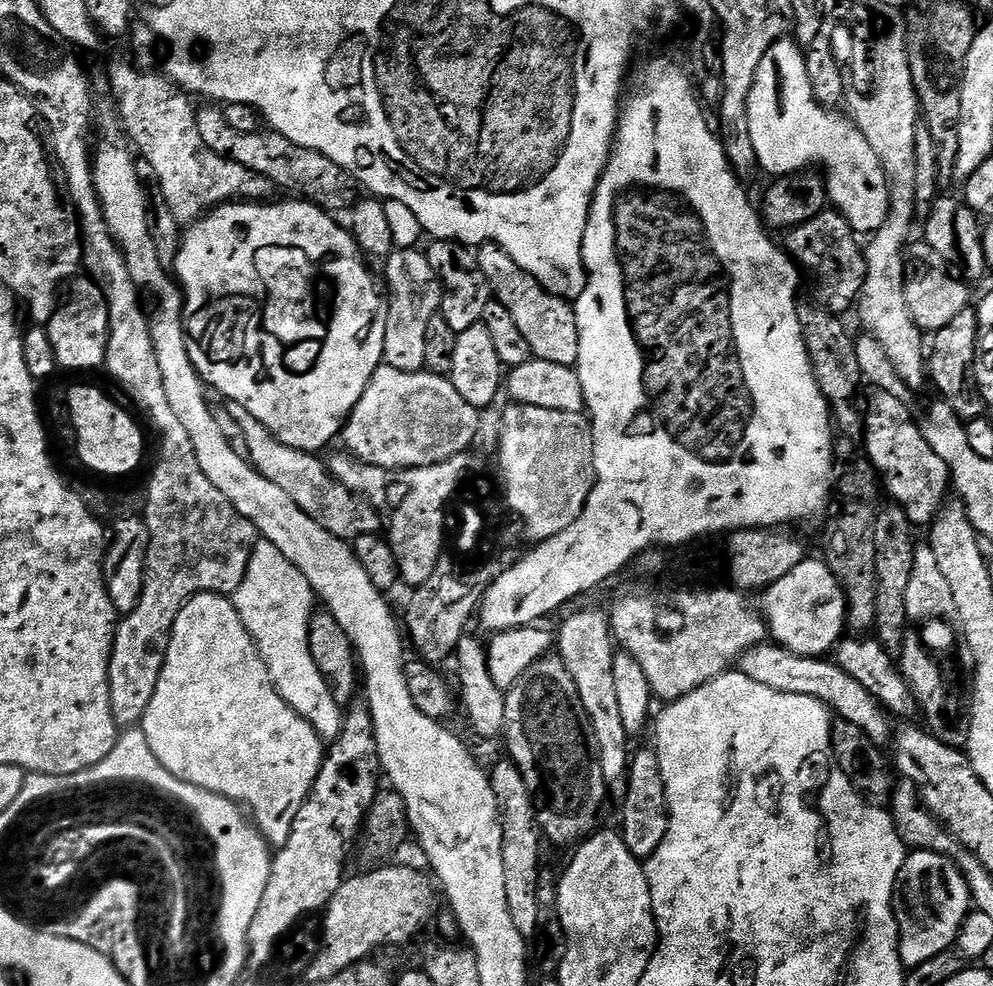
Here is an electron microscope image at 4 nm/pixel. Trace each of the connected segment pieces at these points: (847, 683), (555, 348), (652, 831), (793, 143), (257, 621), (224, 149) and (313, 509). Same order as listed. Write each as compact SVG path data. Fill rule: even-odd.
M761 642L748 649L738 661L738 671L746 674L746 678L754 678L754 682L762 682L762 686L770 686L770 690L778 690L778 694L802 694L806 698L818 698L839 719L854 722L862 734L875 744L887 745L894 736L894 724L889 713L880 701L866 690L866 686L854 682L850 674L828 658L798 656L775 642Z
M481 244L478 248L480 265L488 279L491 295L510 310L518 330L530 342L530 350L537 360L558 362L558 366L573 367L578 362L578 322L575 307L563 296L550 296L514 258L510 258L496 244Z
M655 751L640 752L628 762L628 789L620 808L620 825L618 831L626 842L626 850L634 854L637 860L646 862L662 846L668 829L668 803L666 786L662 782L662 766L658 766Z
M785 38L766 50L766 58L762 58L758 66L758 74L754 78L754 86L748 99L750 134L747 139L752 143L761 166L769 172L769 177L791 176L794 172L819 166L826 173L831 207L847 218L856 233L874 234L888 218L888 183L882 170L882 162L878 162L878 154L870 150L870 142L866 142L862 130L858 130L851 118L847 115L839 116L836 110L826 110L825 105L816 101L814 90L810 86L810 74L806 74L806 56L802 48L800 52L799 47L801 45L795 39Z
M263 538L257 539L255 546L252 547L252 557L246 574L238 590L231 597L231 602L238 610L242 626L246 626L250 638L256 644L256 649L260 651L260 657L266 662L272 685L276 687L280 697L298 715L306 718L306 722L310 722L310 726L321 740L325 742L336 740L342 730L344 712L341 704L334 702L334 694L330 694L326 686L326 678L318 674L318 666L314 666L314 658L310 654L308 635L310 634L310 622L318 608L318 597L312 591L310 582L306 582L306 574L302 574L302 570L298 570L298 566L294 566L294 562L290 562L290 558L282 554L282 550L278 550L278 546L274 546Z
M201 107L197 111L198 134L202 134L202 142L210 151L218 154L218 158L238 162L238 166L246 166L246 170L254 170L258 175L271 180L277 189L285 188L288 191L285 193L309 200L311 204L317 204L329 214L340 214L336 212L344 211L347 213L361 199L362 192L358 181L346 169L338 166L338 162L326 158L326 154L313 148L299 148L280 132L272 132L268 136L243 136L230 126L230 122L226 122L223 107L208 107L212 108Z
M230 400L227 401L226 407L230 418L238 422L246 438L246 447L250 449L248 462L258 470L258 474L262 474L262 478L274 482L274 486L284 491L290 497L290 502L294 502L298 510L302 510L318 526L322 526L322 530L334 534L339 540L349 542L358 539L360 535L374 535L381 531L380 513L364 497L357 496L336 481L328 471L325 461L319 460L319 455L303 452L294 446L286 446L286 442L266 430L266 426L262 426L262 422L258 422L258 418L254 418L254 414L246 410L246 406L238 406L238 402Z

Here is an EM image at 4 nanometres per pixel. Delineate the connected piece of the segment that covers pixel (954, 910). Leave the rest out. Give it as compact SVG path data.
M912 850L904 857L894 907L900 924L900 961L911 970L955 945L960 924L973 907L972 892L955 860L940 852Z

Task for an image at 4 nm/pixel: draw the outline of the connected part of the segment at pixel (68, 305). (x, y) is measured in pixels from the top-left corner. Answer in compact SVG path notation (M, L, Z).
M91 278L77 279L71 288L68 301L57 307L46 325L56 363L61 369L73 368L76 372L84 372L87 368L103 369L104 355L108 349L108 303L104 300L104 292Z

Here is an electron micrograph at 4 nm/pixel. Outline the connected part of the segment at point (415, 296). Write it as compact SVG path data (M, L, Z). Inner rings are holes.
M397 248L391 256L387 257L384 268L384 276L388 279L388 292L386 307L386 338L384 339L383 363L394 366L394 370L405 372L420 372L424 367L425 357L425 333L430 318L437 315L440 307L440 280L436 276L434 266L430 266L427 251L415 248Z

